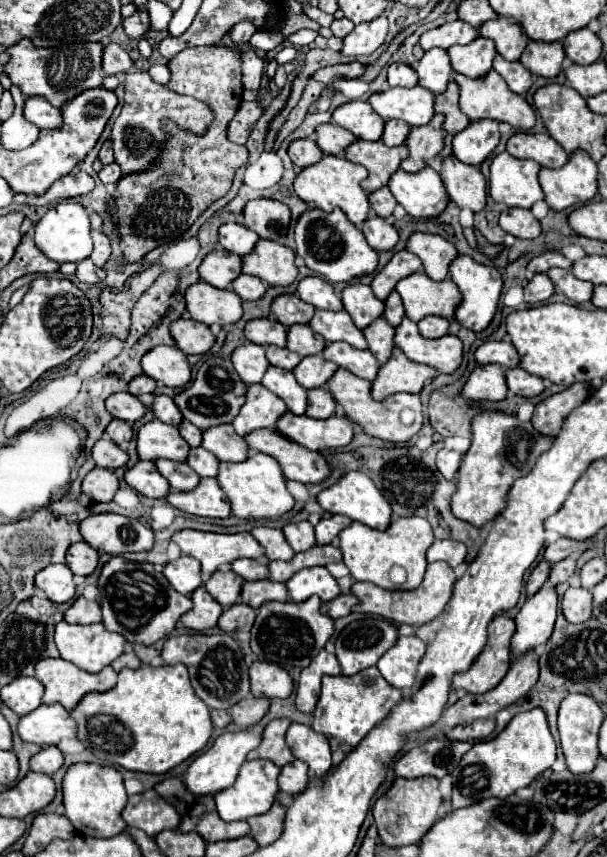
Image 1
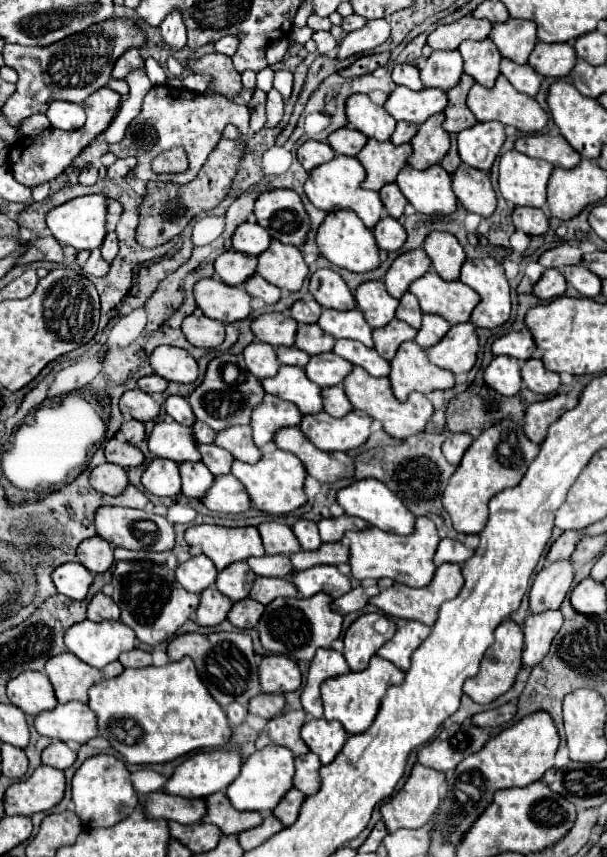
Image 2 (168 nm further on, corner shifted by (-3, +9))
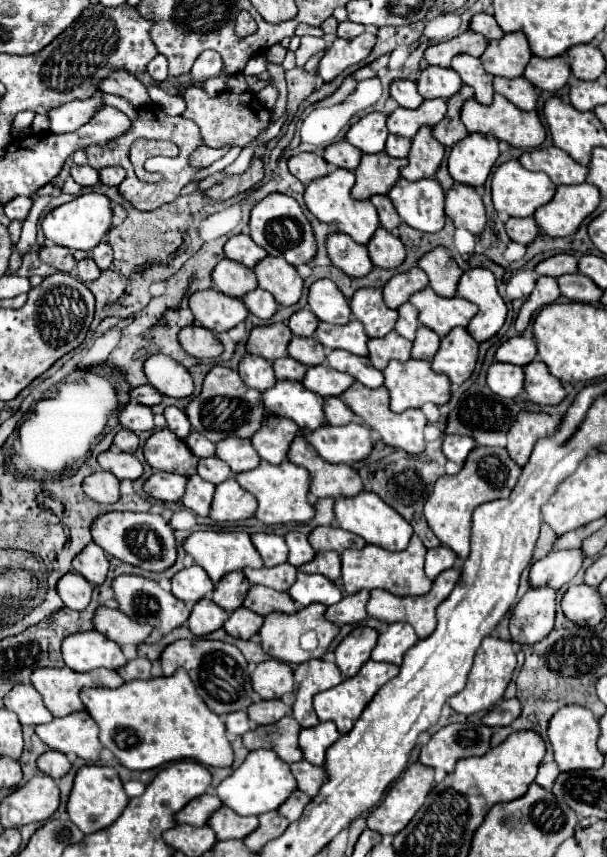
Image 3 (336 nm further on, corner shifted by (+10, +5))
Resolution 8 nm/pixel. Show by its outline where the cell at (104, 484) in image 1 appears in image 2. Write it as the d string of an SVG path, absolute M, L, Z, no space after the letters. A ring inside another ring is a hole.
M103 463L91 471L91 487L105 495L121 495L129 485L127 471L113 463Z

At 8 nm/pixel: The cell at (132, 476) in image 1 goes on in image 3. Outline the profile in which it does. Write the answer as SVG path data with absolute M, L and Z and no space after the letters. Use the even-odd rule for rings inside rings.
M166 471L152 473L144 483L144 491L160 501L178 501L184 495L184 487L186 487L186 477Z

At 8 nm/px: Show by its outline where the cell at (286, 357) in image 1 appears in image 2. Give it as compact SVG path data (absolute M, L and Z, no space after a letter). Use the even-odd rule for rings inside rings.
M279 347L275 349L277 351L277 359L283 363L283 365L295 365L295 367L305 367L309 363L309 355L303 353L301 349L297 347Z

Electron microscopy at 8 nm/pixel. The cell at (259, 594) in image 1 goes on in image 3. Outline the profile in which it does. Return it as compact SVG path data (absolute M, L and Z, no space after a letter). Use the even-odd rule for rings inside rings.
M264 585L250 587L250 591L244 599L244 607L258 615L268 615L272 611L284 611L284 613L296 611L296 603L292 601L292 597L288 593L280 593L270 587L264 587Z

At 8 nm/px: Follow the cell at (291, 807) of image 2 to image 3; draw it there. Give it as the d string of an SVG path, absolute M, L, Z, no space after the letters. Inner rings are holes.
M296 789L296 791L288 797L288 801L284 801L284 803L278 807L278 813L282 813L282 817L286 817L288 821L296 821L296 819L302 815L302 811L304 811L304 807L306 807L308 803L310 803L310 797Z

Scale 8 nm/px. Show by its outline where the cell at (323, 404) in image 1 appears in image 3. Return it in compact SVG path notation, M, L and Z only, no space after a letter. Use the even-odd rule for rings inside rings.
M326 397L324 399L324 415L328 425L348 425L354 413L344 405L340 397Z

